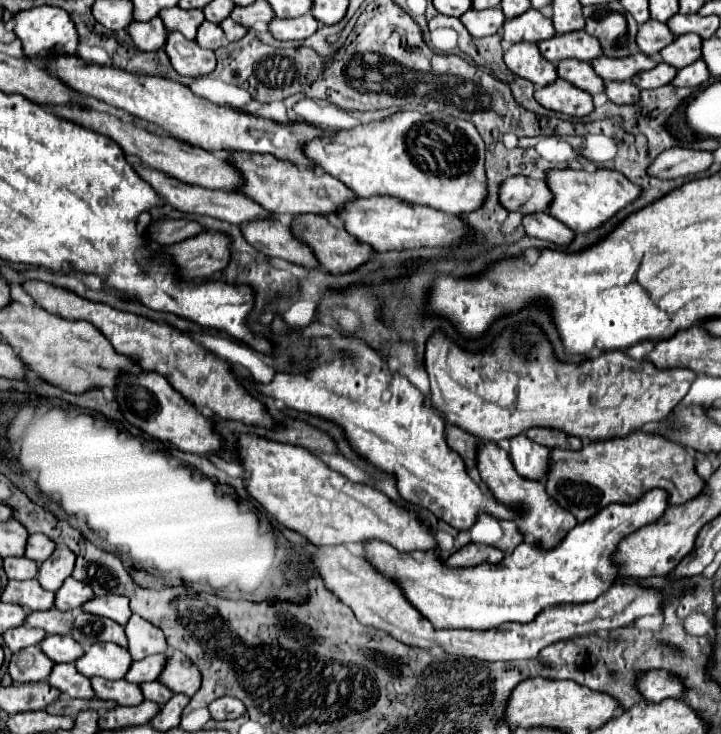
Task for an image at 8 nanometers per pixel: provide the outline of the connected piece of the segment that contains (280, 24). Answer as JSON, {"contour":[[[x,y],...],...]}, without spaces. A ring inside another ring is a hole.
{"contour":[[[305,14],[299,18],[287,18],[287,20],[279,20],[273,18],[269,24],[271,34],[277,40],[305,40],[309,36],[313,36],[319,28],[319,22],[315,20],[313,14]]]}

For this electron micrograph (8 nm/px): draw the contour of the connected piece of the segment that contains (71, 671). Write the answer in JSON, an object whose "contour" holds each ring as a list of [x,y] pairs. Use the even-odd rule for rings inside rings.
{"contour":[[[55,664],[55,670],[51,672],[49,684],[55,686],[57,690],[61,690],[63,694],[69,694],[71,698],[81,698],[81,700],[97,698],[91,688],[91,680],[83,678],[83,674],[79,674],[75,670],[75,664],[71,664],[71,666]]]}

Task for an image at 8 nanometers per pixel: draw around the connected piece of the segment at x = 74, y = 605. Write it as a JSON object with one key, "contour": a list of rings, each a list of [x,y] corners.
{"contour":[[[67,578],[67,582],[59,588],[59,592],[55,594],[55,606],[59,610],[69,610],[69,612],[79,612],[81,606],[85,602],[89,602],[93,598],[93,590],[91,586],[75,580],[75,578]]]}

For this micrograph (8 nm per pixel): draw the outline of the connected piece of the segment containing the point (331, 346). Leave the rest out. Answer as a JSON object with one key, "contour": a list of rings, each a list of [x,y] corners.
{"contour":[[[313,338],[311,346],[319,352],[319,366],[315,366],[309,374],[275,374],[271,384],[257,386],[259,392],[283,400],[289,408],[309,412],[339,424],[361,456],[365,456],[379,470],[397,476],[397,488],[407,502],[431,510],[437,518],[445,520],[457,530],[469,530],[475,524],[479,512],[487,512],[497,520],[517,520],[519,514],[515,514],[515,510],[499,504],[491,494],[485,494],[483,488],[467,474],[459,454],[445,444],[443,418],[435,416],[431,406],[425,406],[423,394],[403,374],[391,372],[373,348],[357,338]]]}

